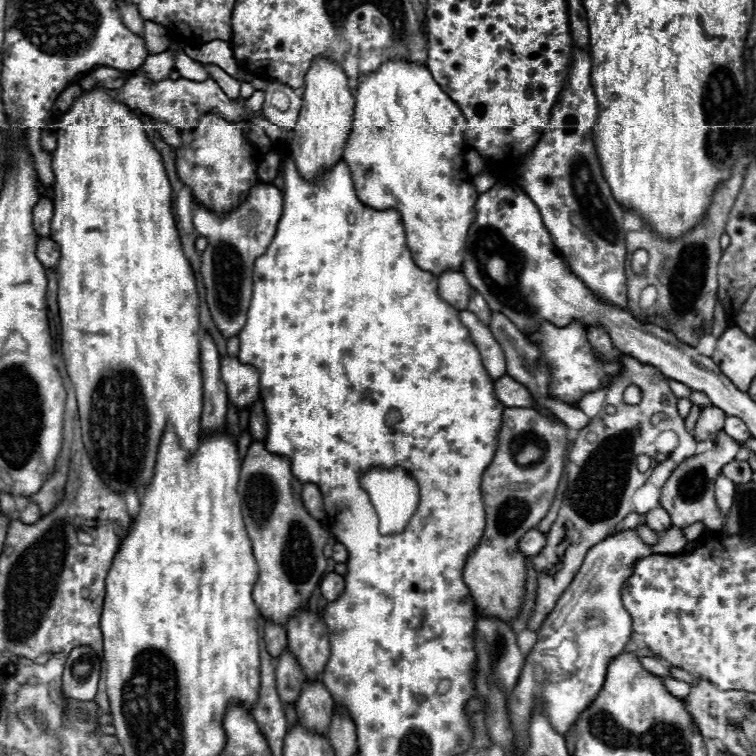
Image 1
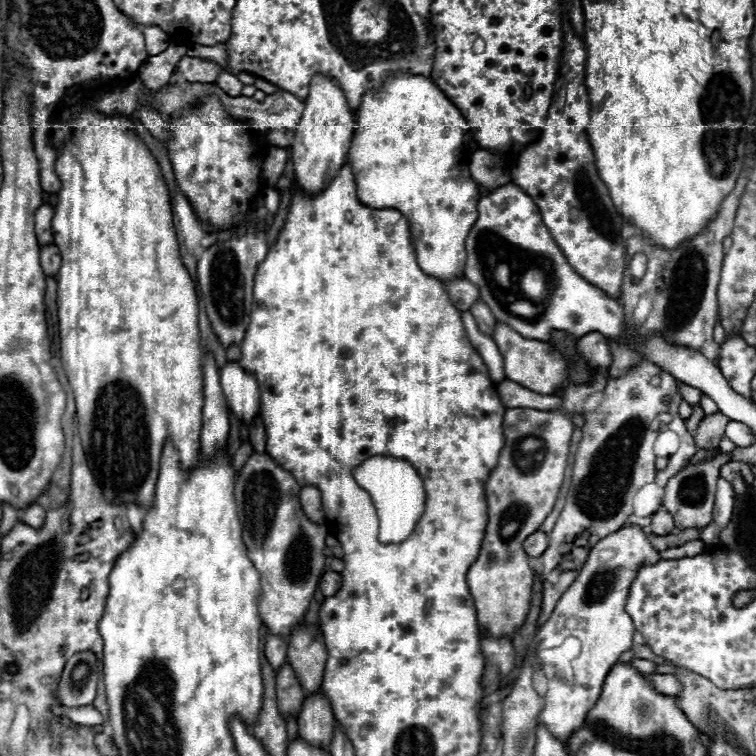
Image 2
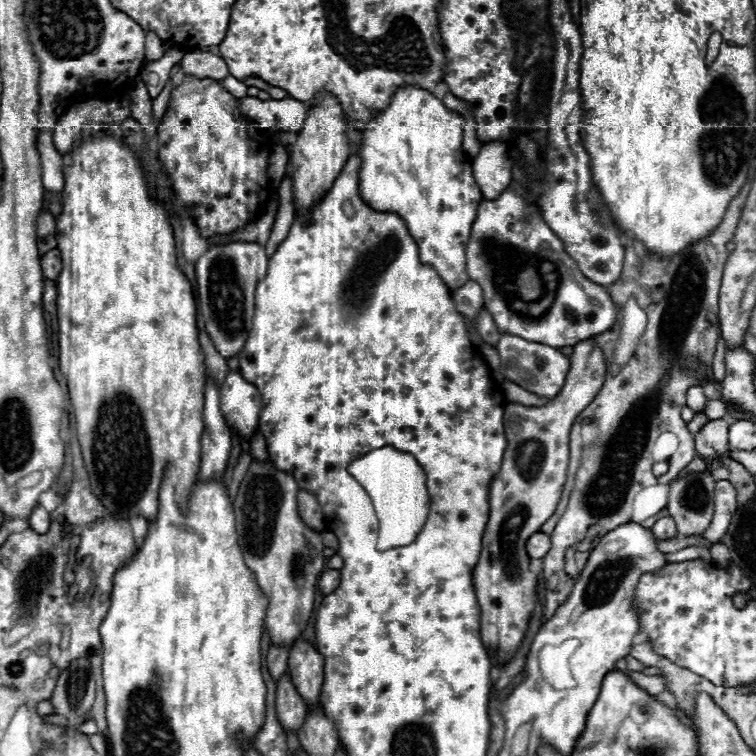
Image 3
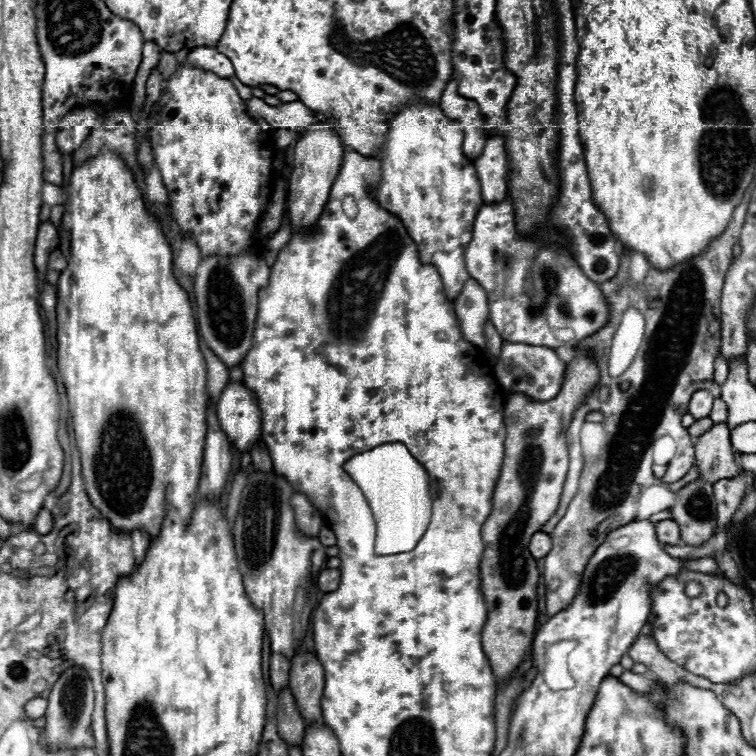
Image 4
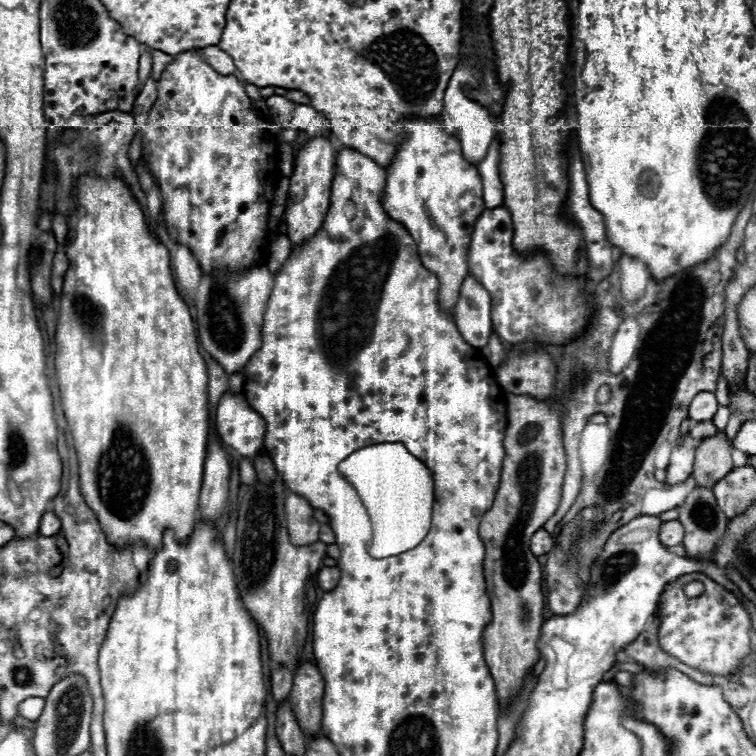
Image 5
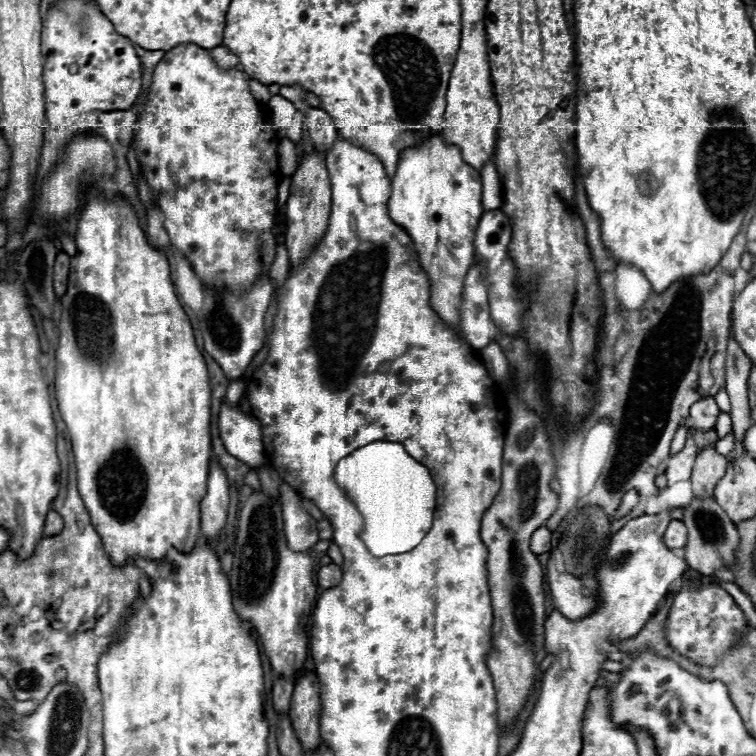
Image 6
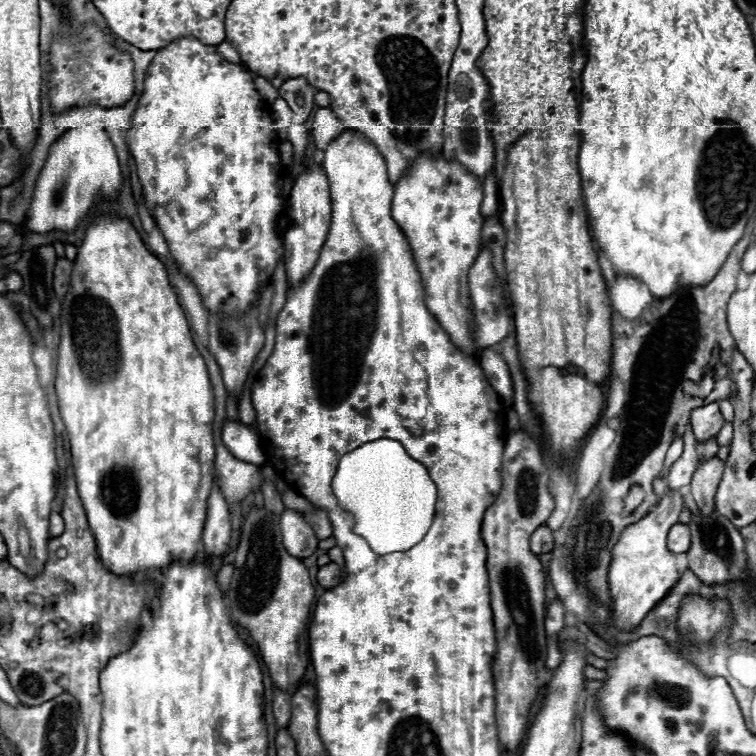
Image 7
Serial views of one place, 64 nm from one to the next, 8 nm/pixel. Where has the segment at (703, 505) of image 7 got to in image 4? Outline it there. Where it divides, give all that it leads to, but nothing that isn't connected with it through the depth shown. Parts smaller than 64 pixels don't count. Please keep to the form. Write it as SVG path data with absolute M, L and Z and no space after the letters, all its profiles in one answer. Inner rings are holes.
M714 424L696 442L696 466L700 478L714 484L718 480L734 478L740 468L734 464L730 430L726 424Z

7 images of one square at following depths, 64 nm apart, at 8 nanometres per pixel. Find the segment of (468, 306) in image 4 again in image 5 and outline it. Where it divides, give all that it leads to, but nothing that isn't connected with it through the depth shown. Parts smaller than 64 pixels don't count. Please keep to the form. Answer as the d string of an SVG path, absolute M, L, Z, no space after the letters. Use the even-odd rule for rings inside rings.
M472 274L466 276L462 284L454 320L462 338L474 348L484 348L494 332L490 320L490 296Z

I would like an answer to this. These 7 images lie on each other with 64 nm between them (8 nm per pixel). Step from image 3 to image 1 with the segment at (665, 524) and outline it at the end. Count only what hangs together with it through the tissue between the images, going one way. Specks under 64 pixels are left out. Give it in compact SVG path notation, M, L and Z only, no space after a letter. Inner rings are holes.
M654 508L646 514L646 520L648 520L648 526L654 530L654 532L666 532L668 528L672 528L672 520L668 516L668 512L664 508Z

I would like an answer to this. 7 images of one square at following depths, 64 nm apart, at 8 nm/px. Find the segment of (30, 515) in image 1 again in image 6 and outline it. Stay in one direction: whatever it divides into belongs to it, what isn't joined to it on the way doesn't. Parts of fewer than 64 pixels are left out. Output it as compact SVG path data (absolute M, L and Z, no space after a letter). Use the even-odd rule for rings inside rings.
M50 510L50 512L48 512L48 518L46 518L46 528L44 528L46 536L56 536L56 534L62 532L62 528L64 528L62 516L60 516L58 512Z

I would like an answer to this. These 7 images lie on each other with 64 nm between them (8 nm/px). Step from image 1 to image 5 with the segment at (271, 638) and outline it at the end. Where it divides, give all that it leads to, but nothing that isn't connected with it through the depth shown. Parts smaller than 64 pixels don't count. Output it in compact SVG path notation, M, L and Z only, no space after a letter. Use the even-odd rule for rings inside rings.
M274 668L272 670L272 696L278 704L282 704L292 690L292 670L288 668Z

